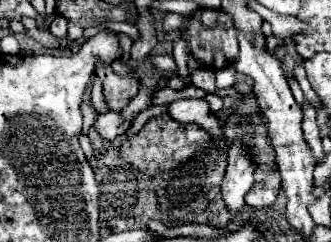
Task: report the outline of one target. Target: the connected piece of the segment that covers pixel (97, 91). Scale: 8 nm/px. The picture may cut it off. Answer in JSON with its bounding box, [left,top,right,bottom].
[91,78,107,112]

